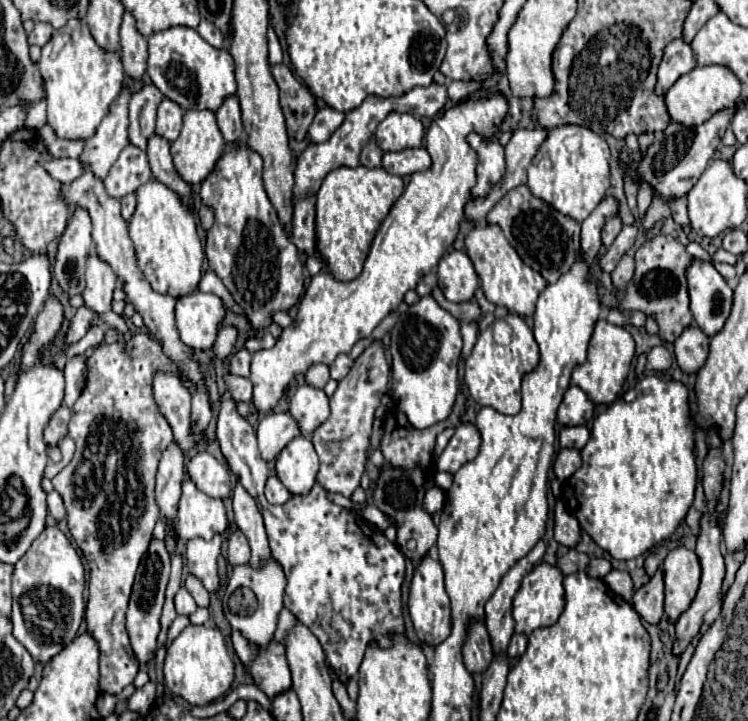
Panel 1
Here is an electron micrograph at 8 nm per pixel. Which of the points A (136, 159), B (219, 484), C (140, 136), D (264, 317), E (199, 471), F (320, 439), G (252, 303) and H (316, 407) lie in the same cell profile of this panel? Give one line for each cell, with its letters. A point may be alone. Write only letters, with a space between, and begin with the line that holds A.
A
B E
C
D G
F
H

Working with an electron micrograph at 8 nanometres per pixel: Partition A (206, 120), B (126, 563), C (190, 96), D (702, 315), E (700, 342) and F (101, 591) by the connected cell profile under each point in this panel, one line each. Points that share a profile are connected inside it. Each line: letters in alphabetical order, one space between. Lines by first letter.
A
B F
C
D
E

